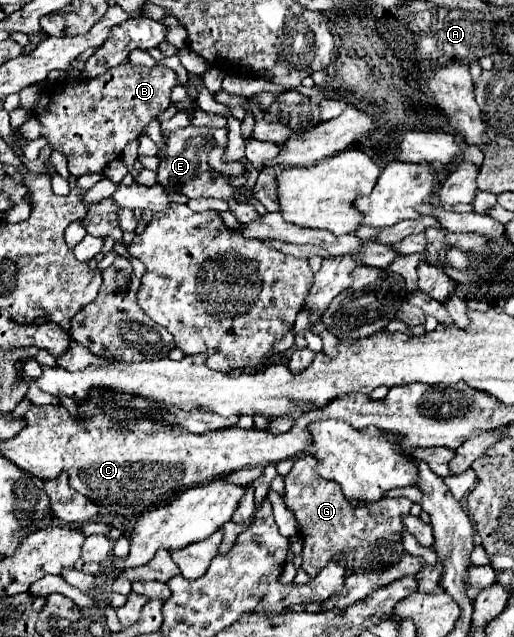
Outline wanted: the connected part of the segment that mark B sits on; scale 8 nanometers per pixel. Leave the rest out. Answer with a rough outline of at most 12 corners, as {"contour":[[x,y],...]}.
{"contour":[[129,58],[47,84],[33,114],[69,172],[103,172],[169,108]]}

